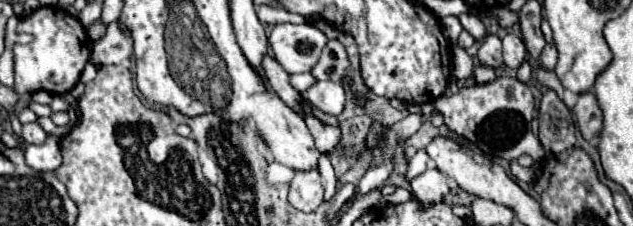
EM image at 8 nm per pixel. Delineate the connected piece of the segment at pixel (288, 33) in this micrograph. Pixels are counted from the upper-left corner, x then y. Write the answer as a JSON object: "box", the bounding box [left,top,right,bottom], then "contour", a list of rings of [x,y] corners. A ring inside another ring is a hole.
{"box":[268,24,328,74],"contour":[[[276,24],[268,38],[274,58],[288,74],[310,72],[328,38],[312,24]]]}

